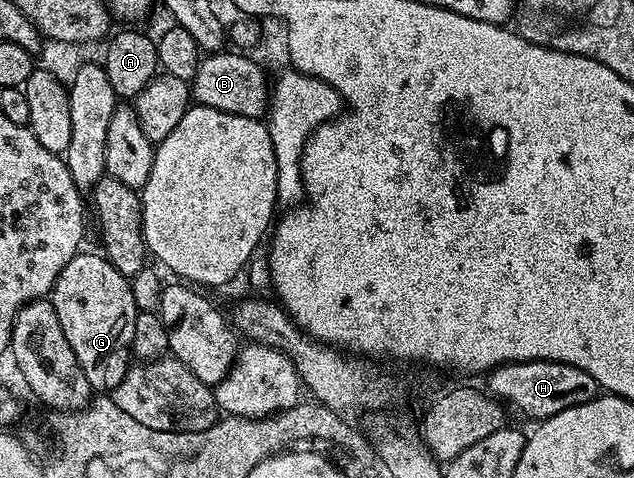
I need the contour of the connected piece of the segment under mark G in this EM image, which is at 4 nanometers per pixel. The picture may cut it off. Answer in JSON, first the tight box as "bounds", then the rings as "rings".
{"bounds":[48,251,140,395],"rings":[[[80,251],[67,263],[64,271],[60,271],[48,299],[54,304],[54,310],[60,319],[60,327],[64,327],[64,339],[68,339],[72,355],[76,355],[76,363],[80,363],[84,379],[88,379],[91,390],[106,395],[118,386],[120,379],[124,379],[127,369],[132,364],[132,335],[136,331],[140,306],[134,298],[133,291],[130,290],[131,278],[116,271],[116,267],[112,267],[110,260],[101,252],[86,252]]]}

